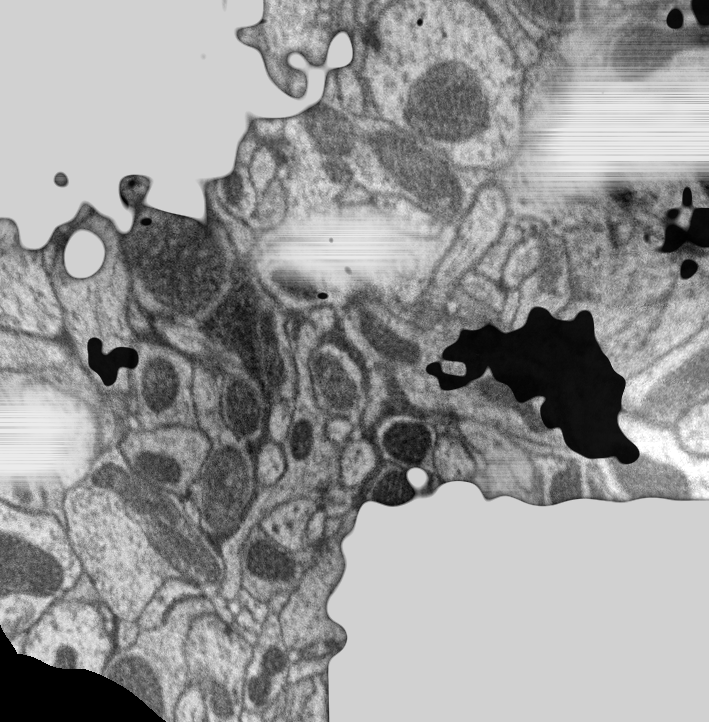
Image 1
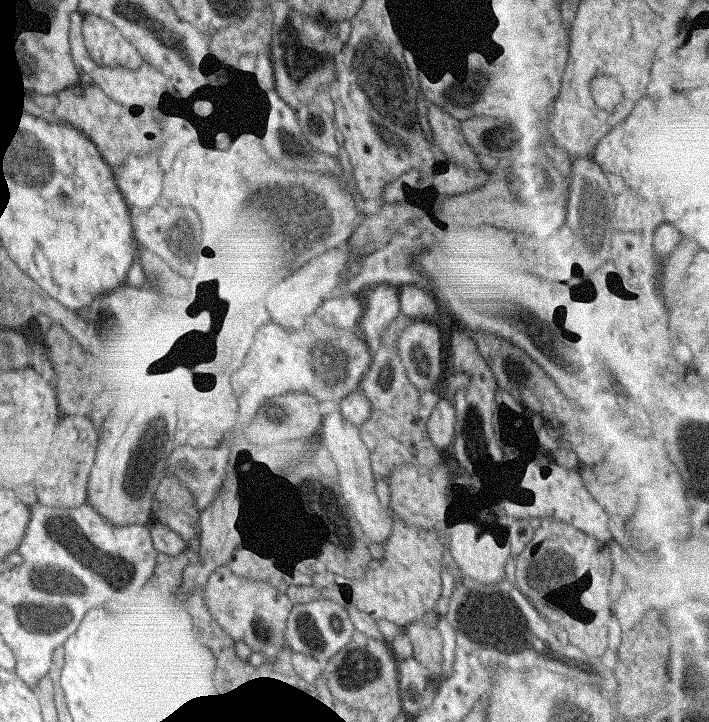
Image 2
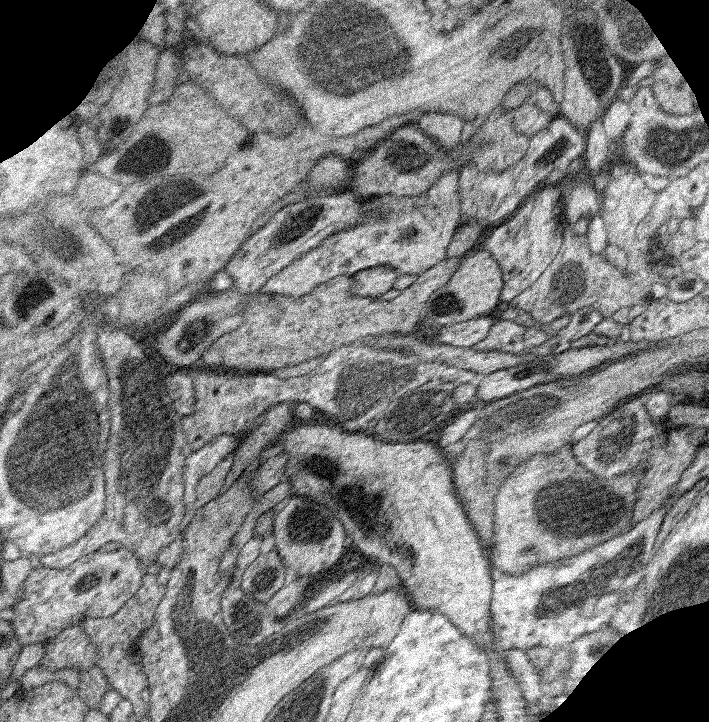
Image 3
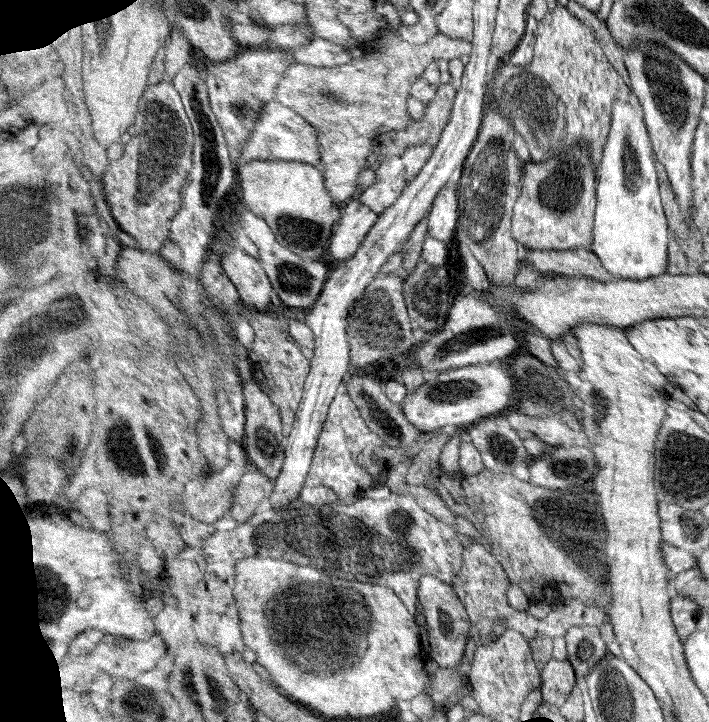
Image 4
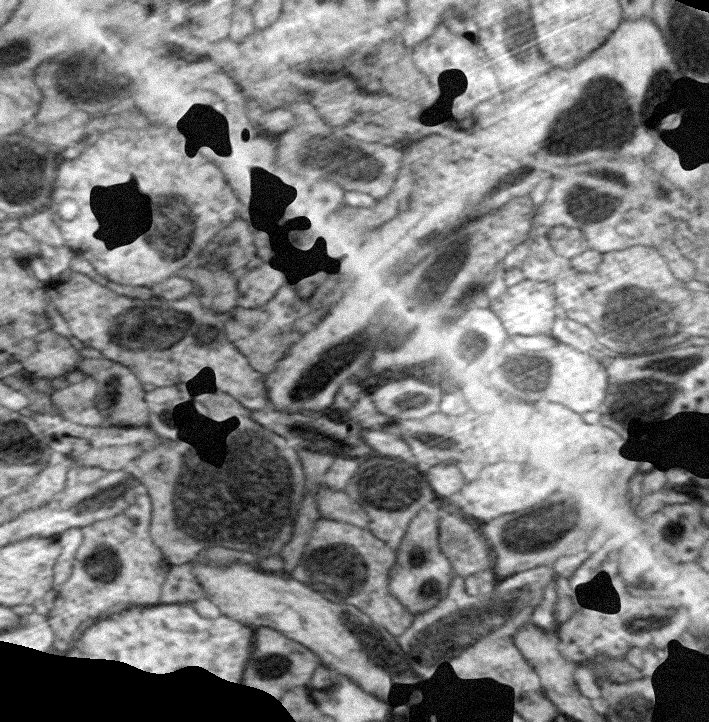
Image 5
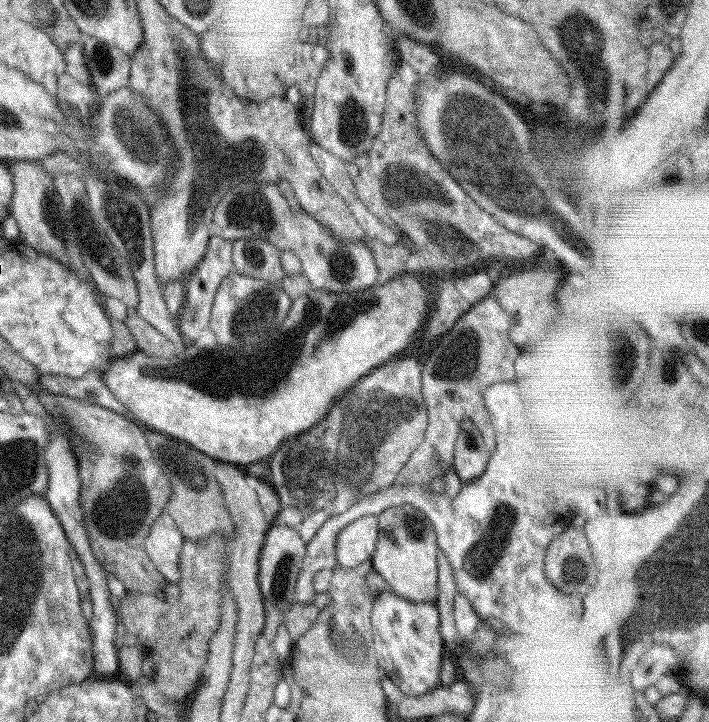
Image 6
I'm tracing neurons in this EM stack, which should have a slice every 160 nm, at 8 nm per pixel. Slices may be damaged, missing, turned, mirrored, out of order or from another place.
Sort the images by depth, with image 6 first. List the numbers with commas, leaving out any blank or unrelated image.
6, 3, 4, 1, 5, 2

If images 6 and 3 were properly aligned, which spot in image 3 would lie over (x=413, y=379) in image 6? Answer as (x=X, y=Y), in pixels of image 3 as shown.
(x=310, y=369)

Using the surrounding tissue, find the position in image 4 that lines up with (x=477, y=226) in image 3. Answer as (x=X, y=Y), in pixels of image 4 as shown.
(x=218, y=170)

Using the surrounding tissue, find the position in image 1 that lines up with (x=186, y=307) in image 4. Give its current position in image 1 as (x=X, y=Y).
(x=507, y=427)

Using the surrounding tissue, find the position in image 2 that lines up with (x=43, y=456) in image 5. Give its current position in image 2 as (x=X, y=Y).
(x=238, y=18)

